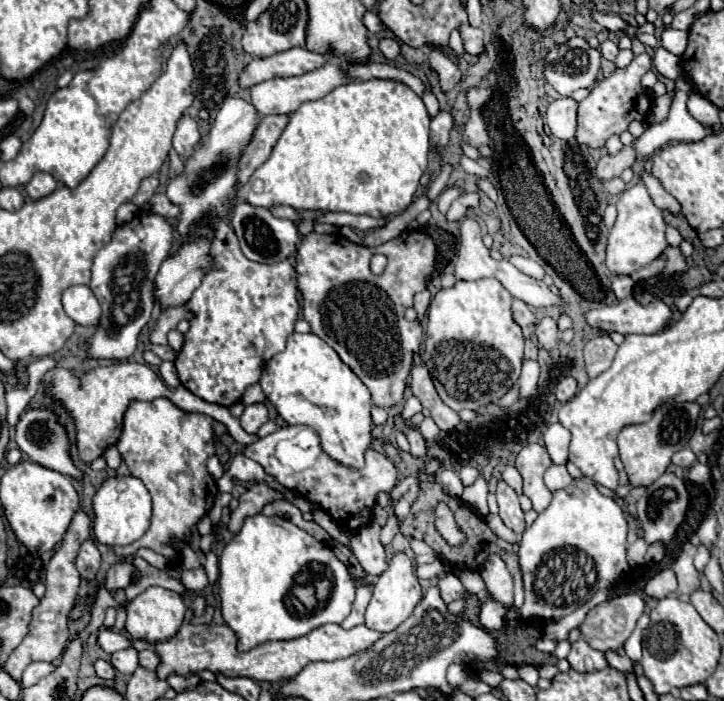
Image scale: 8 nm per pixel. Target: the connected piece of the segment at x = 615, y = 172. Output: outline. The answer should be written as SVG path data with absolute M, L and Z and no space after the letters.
M625 146L619 154L611 156L611 154L605 154L599 162L597 162L597 168L595 168L595 174L601 182L607 182L611 178L617 178L621 176L621 172L627 168L627 166L633 166L635 164L635 152L633 152L633 146Z

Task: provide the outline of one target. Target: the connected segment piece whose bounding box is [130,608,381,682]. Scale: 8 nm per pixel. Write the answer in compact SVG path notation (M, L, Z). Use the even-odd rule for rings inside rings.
M187 608L183 626L175 634L175 638L159 644L147 644L139 640L131 640L131 646L137 651L152 649L161 656L161 664L157 668L159 678L167 678L169 674L181 674L187 672L199 672L199 670L211 670L221 672L223 676L247 676L257 682L279 682L295 678L309 662L317 660L339 660L347 658L351 654L357 654L361 650L371 648L381 634L377 630L367 628L365 624L355 626L351 630L343 630L339 624L325 624L301 638L293 640L273 640L259 644L247 652L237 650L237 634L229 626L217 626L217 624L191 624L192 610Z

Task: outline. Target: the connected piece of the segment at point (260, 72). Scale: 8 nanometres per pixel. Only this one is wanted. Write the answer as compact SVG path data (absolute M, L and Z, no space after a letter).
M291 48L267 58L255 58L245 68L245 72L239 76L241 88L249 88L253 84L259 84L263 80L271 78L289 78L289 76L301 76L305 72L317 70L323 66L323 54L315 54L307 48Z

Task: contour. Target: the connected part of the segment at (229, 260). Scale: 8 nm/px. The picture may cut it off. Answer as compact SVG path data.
M215 218L215 222L207 222L207 226L211 226L213 230L209 250L213 266L209 268L209 272L205 272L201 286L185 302L185 308L191 312L191 326L185 332L185 344L175 360L175 368L179 372L181 384L195 396L213 404L231 406L239 402L247 386L259 382L265 362L277 352L285 350L285 340L293 332L293 324L299 312L297 278L295 268L287 260L281 260L277 264L257 264L247 260L239 250L235 232L221 218Z

